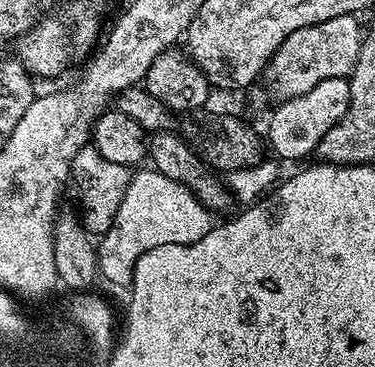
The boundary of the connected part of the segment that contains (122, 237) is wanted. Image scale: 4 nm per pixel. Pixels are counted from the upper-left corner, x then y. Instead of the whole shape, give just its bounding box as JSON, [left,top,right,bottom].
[97,169,212,288]

